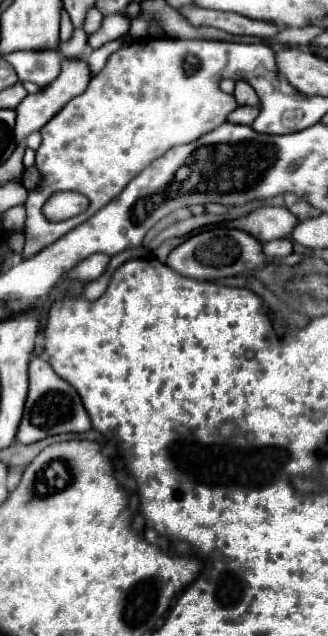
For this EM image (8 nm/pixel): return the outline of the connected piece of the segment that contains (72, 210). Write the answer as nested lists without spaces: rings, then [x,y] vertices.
[[[60,191],[60,193],[54,193],[44,203],[42,209],[48,221],[62,221],[62,219],[82,213],[86,207],[88,207],[88,199],[84,195],[72,193],[72,191]]]

